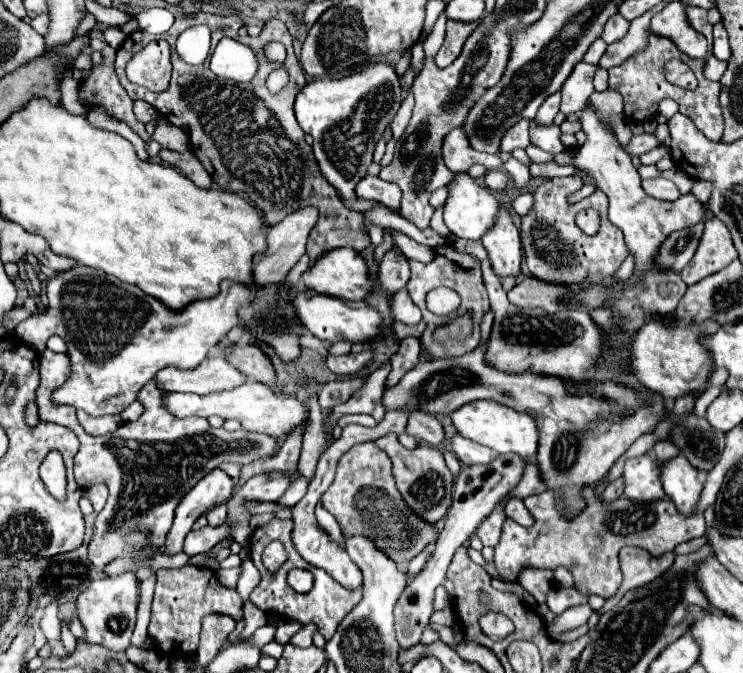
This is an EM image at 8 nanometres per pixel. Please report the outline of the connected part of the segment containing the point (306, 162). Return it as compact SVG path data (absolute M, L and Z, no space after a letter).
M272 21L272 29L268 33L268 41L278 41L286 45L286 69L290 71L290 83L282 93L272 95L264 81L266 75L276 69L280 63L268 63L268 71L258 71L258 75L252 79L252 83L236 85L232 81L224 81L216 77L208 61L202 65L188 65L184 63L174 43L178 35L164 33L160 39L166 39L172 47L172 79L170 87L164 93L148 91L140 85L134 85L126 77L126 63L152 41L154 37L146 31L136 31L126 37L122 47L116 53L116 73L122 83L122 87L128 91L130 99L144 99L150 105L158 109L162 117L166 117L172 125L188 125L190 127L190 143L192 151L200 159L200 163L206 167L206 171L212 175L214 183L230 193L238 193L250 203L254 203L266 217L268 225L278 225L288 213L300 209L300 207L316 207L318 209L318 223L314 225L310 233L308 243L308 255L310 259L318 259L326 251L334 247L352 247L356 251L362 251L370 245L370 237L362 233L362 213L356 213L348 209L338 193L324 181L320 175L320 169L316 165L316 159L312 155L312 147L304 141L304 131L300 129L296 117L294 117L294 97L296 93L306 85L304 69L300 67L292 37L288 31L282 29L278 21Z

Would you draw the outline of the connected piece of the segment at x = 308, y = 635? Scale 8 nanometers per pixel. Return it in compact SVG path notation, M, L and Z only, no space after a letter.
M309 623L303 626L290 640L293 645L306 648L313 644L312 638L318 632L315 624Z

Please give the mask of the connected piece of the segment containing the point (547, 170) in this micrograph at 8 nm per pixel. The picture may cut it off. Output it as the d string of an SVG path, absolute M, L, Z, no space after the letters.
M552 161L552 163L542 163L542 165L536 165L536 163L534 163L534 165L530 167L532 177L546 177L546 179L562 177L562 175L572 175L572 171L574 171L572 165L564 167L564 165L556 165L554 161Z

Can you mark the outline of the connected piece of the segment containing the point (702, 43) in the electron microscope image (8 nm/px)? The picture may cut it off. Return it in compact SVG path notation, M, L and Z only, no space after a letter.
M672 1L652 19L652 33L658 37L668 37L676 43L676 47L688 57L706 57L708 43L702 33L696 33L686 19L686 3Z

